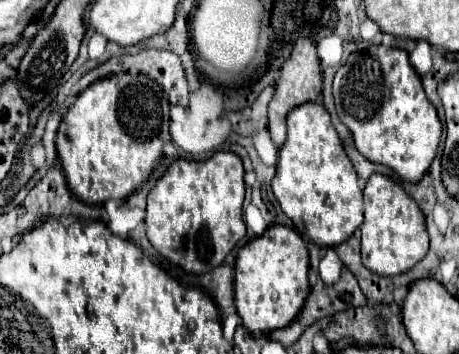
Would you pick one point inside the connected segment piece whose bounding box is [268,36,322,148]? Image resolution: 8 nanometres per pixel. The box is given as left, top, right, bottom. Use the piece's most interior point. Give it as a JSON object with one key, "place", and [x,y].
{"place":[301,80]}

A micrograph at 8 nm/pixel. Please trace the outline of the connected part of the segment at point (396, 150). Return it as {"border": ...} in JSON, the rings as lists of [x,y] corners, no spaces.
{"border":[[[370,44],[352,52],[336,72],[332,92],[338,118],[352,132],[362,156],[392,168],[406,182],[418,182],[428,172],[442,124],[434,104],[424,94],[420,74],[408,62],[406,50]]]}

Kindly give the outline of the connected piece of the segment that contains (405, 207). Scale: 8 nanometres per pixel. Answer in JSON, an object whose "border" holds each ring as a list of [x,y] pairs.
{"border":[[[384,174],[368,178],[364,188],[364,222],[362,234],[362,264],[380,276],[396,276],[410,270],[428,252],[428,232],[424,214],[418,204],[404,192],[400,184]]]}

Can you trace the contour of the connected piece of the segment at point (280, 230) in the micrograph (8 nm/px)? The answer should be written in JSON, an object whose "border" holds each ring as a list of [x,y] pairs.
{"border":[[[270,226],[262,236],[240,248],[234,270],[234,304],[244,328],[250,332],[272,332],[294,322],[310,292],[308,250],[294,228]]]}

